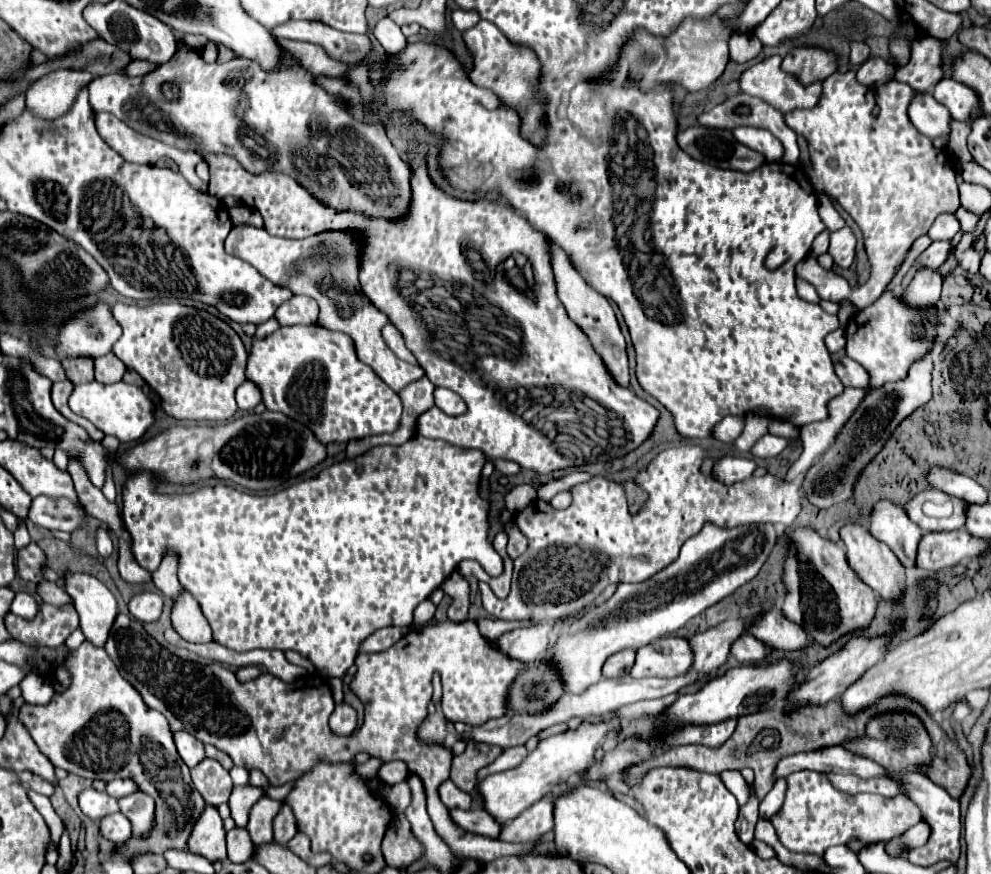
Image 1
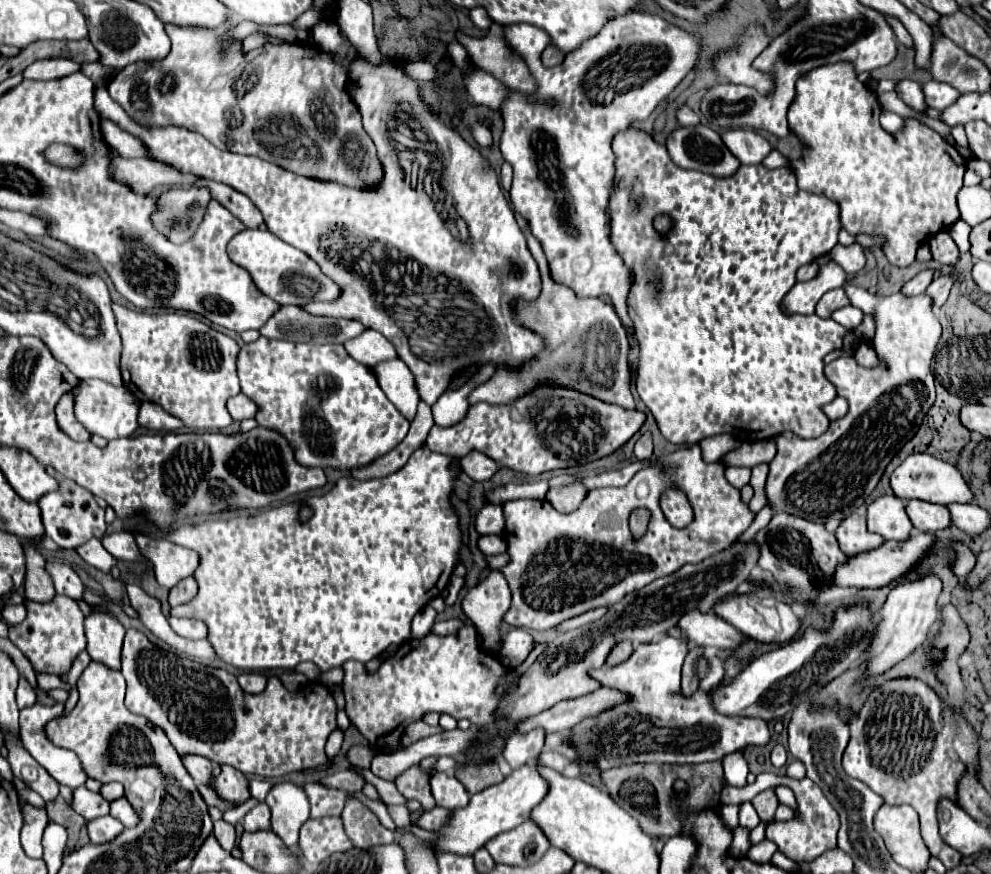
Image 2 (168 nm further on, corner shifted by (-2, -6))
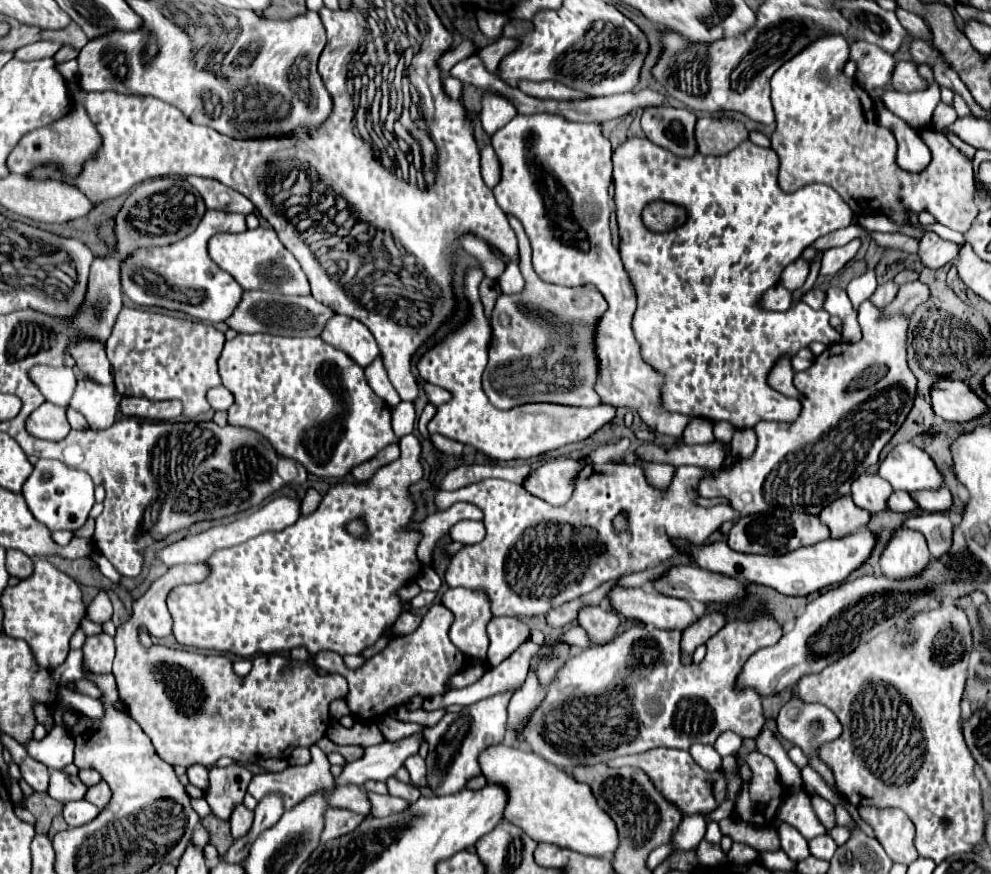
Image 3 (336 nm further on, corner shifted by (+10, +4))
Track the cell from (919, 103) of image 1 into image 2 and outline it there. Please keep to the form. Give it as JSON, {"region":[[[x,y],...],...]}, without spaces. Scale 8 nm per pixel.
{"region":[[[903,79],[901,81],[901,87],[897,87],[897,95],[905,101],[907,107],[911,107],[915,113],[923,115],[927,113],[927,103],[925,103],[925,95],[923,95],[923,89],[919,83],[915,81],[909,81],[909,79]]]}

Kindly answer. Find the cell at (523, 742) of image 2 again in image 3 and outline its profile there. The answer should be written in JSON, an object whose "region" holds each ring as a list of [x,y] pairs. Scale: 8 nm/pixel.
{"region":[[[531,669],[529,675],[527,675],[527,679],[525,679],[525,683],[513,693],[513,697],[509,701],[509,725],[507,725],[507,733],[511,735],[511,739],[515,743],[521,741],[517,737],[517,733],[521,731],[521,725],[525,725],[525,721],[529,719],[529,713],[543,699],[545,699],[545,687],[541,685],[541,681],[535,675],[535,671]]]}

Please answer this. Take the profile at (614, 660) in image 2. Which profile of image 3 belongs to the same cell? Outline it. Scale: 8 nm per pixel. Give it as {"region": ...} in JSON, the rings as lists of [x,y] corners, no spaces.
{"region":[[[581,607],[579,609],[579,617],[577,617],[579,625],[589,633],[589,637],[593,637],[593,643],[601,645],[609,639],[613,639],[613,635],[617,633],[619,627],[619,617],[615,613],[605,611],[603,607]]]}

